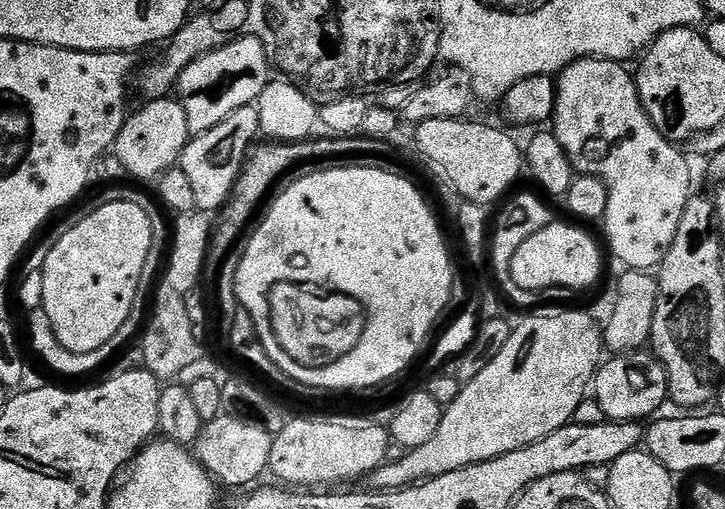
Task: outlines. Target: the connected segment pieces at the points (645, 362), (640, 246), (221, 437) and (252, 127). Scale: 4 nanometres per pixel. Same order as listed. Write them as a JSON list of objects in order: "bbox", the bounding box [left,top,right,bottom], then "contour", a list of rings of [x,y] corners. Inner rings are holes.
[{"bbox":[594,350,669,422],"contour":[[[641,350],[613,355],[601,363],[594,377],[594,399],[602,406],[604,415],[609,421],[644,422],[655,417],[664,400],[666,404],[669,399],[668,375],[660,359],[651,351]]]},{"bbox":[550,56,693,270],"contour":[[[594,56],[566,65],[556,80],[556,112],[550,128],[558,142],[562,142],[573,173],[596,176],[606,186],[608,197],[602,227],[609,250],[629,269],[656,270],[678,234],[682,214],[693,195],[692,168],[676,149],[679,147],[650,122],[636,89],[635,75],[624,68],[627,67],[621,61],[597,60]]]},{"bbox":[194,414,273,490],"contour":[[[222,414],[205,423],[200,437],[196,439],[194,455],[213,480],[221,485],[229,484],[232,488],[240,488],[236,490],[244,490],[255,485],[259,481],[256,479],[268,472],[272,438],[273,433],[265,430],[263,423]]]},{"bbox":[178,106,259,214],"contour":[[[249,106],[238,109],[234,114],[230,114],[230,118],[218,122],[214,130],[206,130],[189,139],[184,153],[180,155],[178,166],[184,171],[186,178],[190,178],[194,202],[199,211],[216,214],[223,208],[259,132],[258,110],[255,106]]]}]

